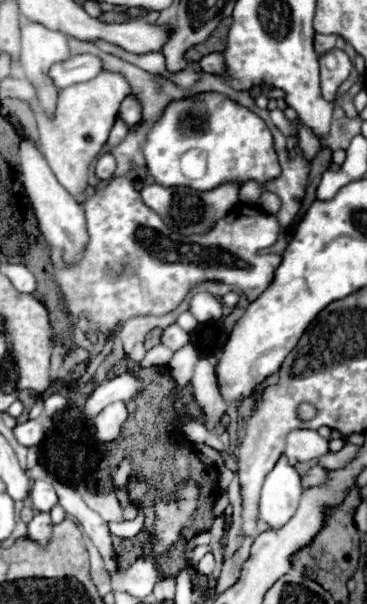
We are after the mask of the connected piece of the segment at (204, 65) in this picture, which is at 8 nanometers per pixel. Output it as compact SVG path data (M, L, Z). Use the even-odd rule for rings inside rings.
M208 54L204 56L198 66L204 70L204 72L210 72L210 74L222 74L224 72L224 60L220 58L220 54Z

